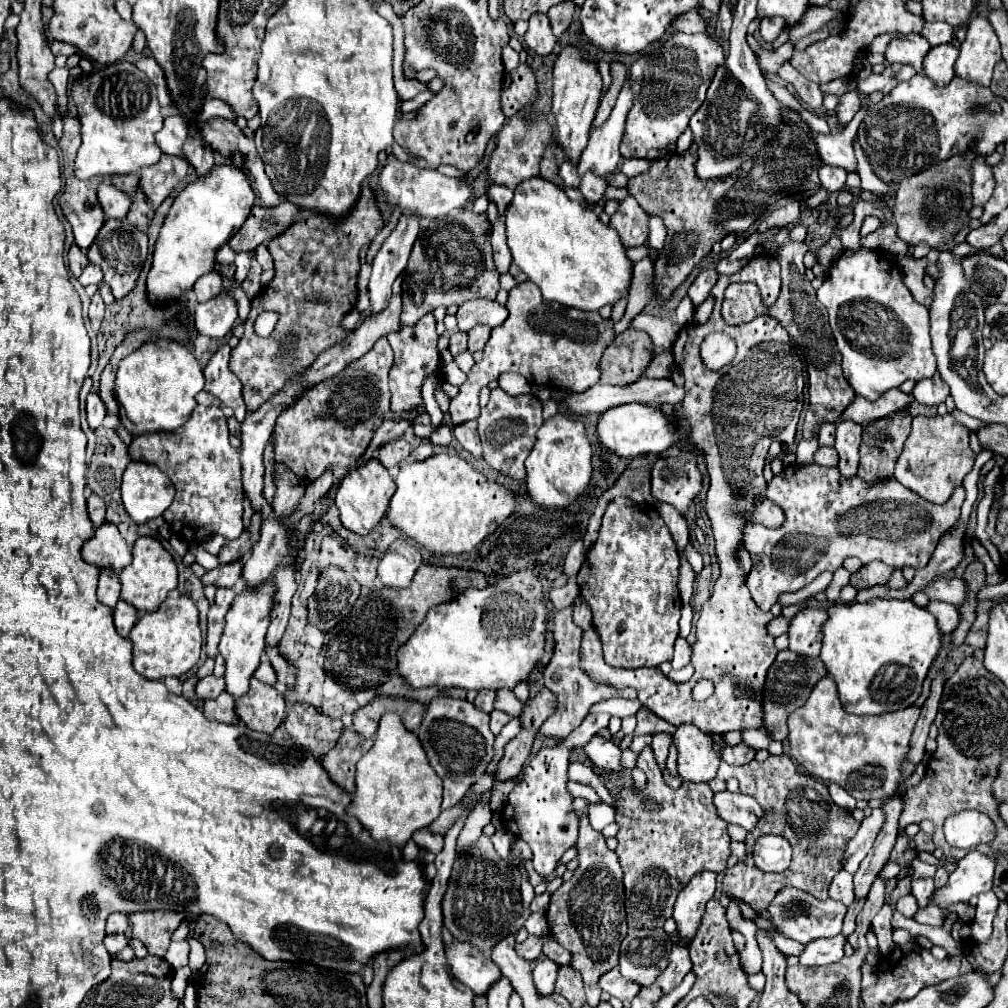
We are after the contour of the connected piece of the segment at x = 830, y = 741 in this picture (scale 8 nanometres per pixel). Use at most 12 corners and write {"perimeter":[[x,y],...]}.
{"perimeter":[[834,679],[788,717],[790,751],[854,799],[896,791],[918,707],[842,709]]}

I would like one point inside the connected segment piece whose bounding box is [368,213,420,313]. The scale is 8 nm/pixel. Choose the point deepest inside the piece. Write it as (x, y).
(390, 261)

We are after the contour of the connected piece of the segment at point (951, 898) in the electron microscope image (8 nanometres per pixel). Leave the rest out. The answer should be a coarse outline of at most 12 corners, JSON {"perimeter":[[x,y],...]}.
{"perimeter":[[972,849],[932,899],[942,909],[992,889],[996,859]]}

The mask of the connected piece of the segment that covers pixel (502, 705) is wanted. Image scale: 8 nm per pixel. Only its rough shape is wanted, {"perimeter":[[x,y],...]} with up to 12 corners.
{"perimeter":[[500,689],[496,693],[496,709],[516,717],[522,701],[514,691]]}

